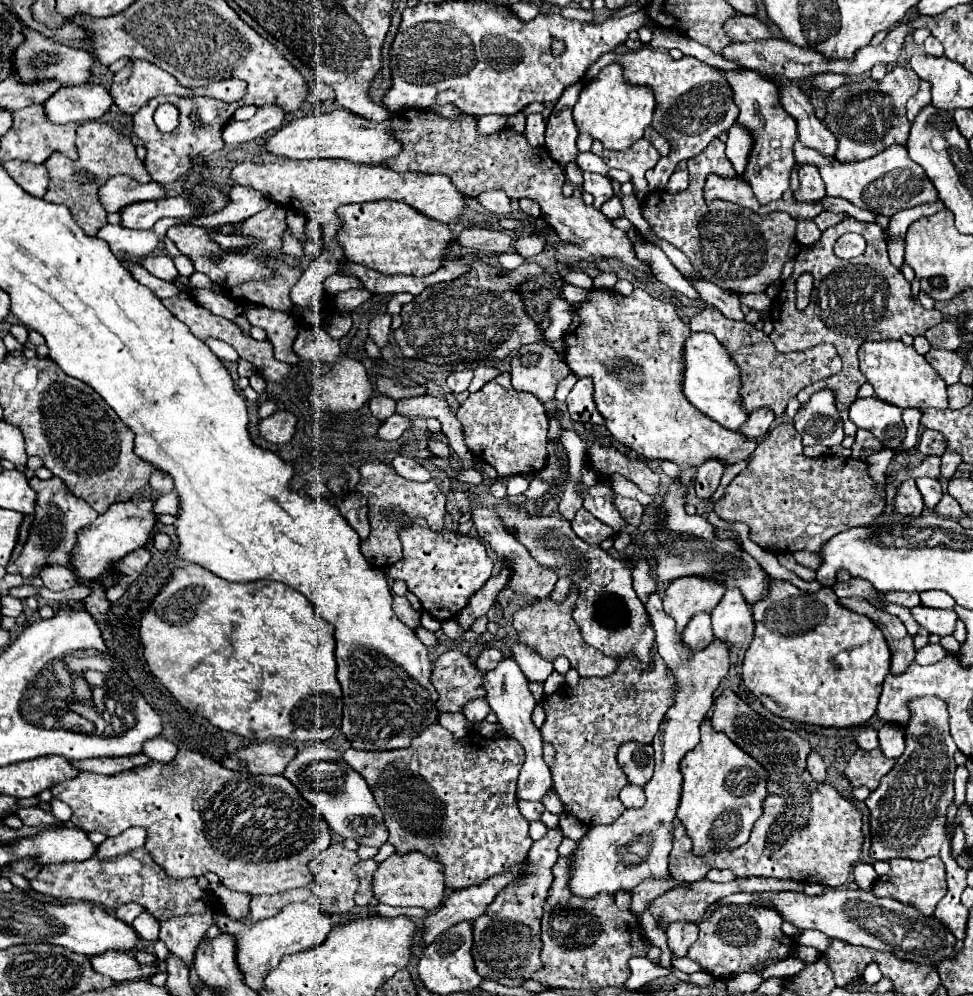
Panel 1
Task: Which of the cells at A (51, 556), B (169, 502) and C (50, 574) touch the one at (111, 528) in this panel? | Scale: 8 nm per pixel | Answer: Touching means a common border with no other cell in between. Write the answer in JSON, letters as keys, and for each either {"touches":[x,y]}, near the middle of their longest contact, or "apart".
{"A":{"touches":[77,539]},"B":{"touches":[153,510]},"C":{"touches":[75,574]}}

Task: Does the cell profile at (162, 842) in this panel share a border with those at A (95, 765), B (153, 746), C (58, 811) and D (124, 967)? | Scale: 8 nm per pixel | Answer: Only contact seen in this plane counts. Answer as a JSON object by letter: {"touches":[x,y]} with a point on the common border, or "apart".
{"A":{"touches":[114,773]},"B":{"touches":[166,762]},"C":{"touches":[67,805]},"D":"apart"}

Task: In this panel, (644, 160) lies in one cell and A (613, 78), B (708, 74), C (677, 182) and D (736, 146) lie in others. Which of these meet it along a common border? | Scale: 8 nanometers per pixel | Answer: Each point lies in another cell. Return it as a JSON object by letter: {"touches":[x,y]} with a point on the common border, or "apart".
{"A":{"touches":[622,149]},"B":{"touches":[645,174]},"C":"apart","D":"apart"}

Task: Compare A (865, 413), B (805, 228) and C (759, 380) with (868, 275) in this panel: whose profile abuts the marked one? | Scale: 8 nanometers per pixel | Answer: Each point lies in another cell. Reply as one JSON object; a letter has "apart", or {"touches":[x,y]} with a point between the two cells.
{"A":{"touches":[848,415]},"B":{"touches":[812,243]},"C":{"touches":[807,349]}}

